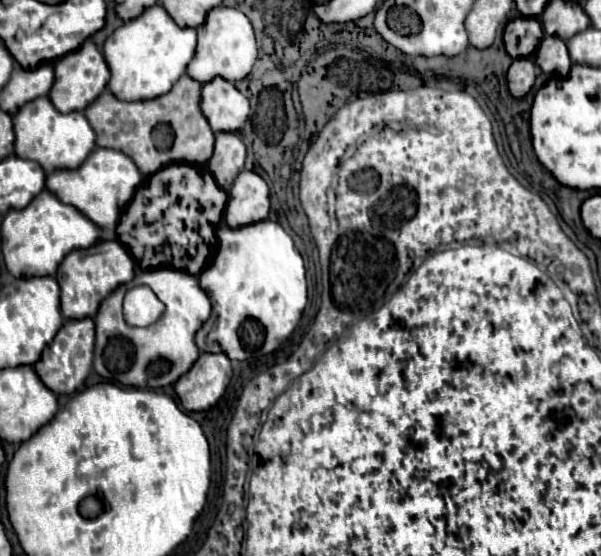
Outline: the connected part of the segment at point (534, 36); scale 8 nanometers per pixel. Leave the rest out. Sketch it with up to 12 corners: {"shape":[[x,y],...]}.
{"shape":[[533,17],[509,21],[503,35],[513,59],[533,55],[541,23]]}

